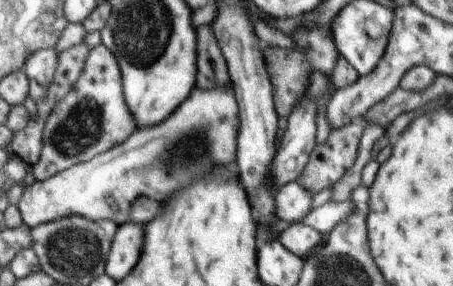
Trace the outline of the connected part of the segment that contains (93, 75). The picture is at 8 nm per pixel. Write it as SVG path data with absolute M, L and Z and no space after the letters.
M103 44L90 50L83 72L73 88L55 103L43 127L44 147L31 173L44 181L76 164L91 160L127 140L137 129L124 97L120 66Z

